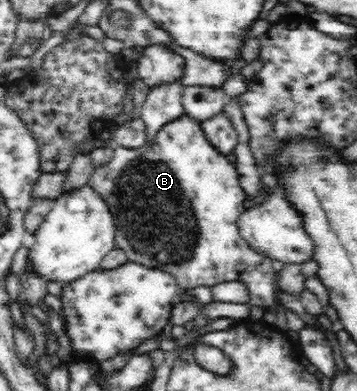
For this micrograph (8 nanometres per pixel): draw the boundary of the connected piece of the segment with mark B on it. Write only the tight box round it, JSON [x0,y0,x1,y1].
[105,114,279,309]

